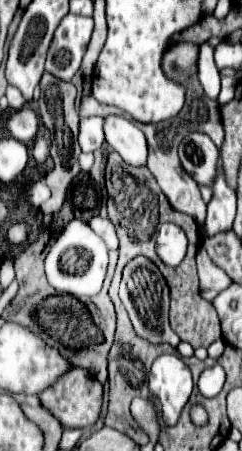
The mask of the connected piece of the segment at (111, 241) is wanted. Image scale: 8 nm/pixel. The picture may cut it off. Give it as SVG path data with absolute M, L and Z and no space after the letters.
M95 216L95 218L91 220L91 228L93 228L101 238L105 238L107 248L109 248L111 252L117 252L117 250L119 250L119 238L117 238L115 226L113 226L113 222L111 222L109 218Z

